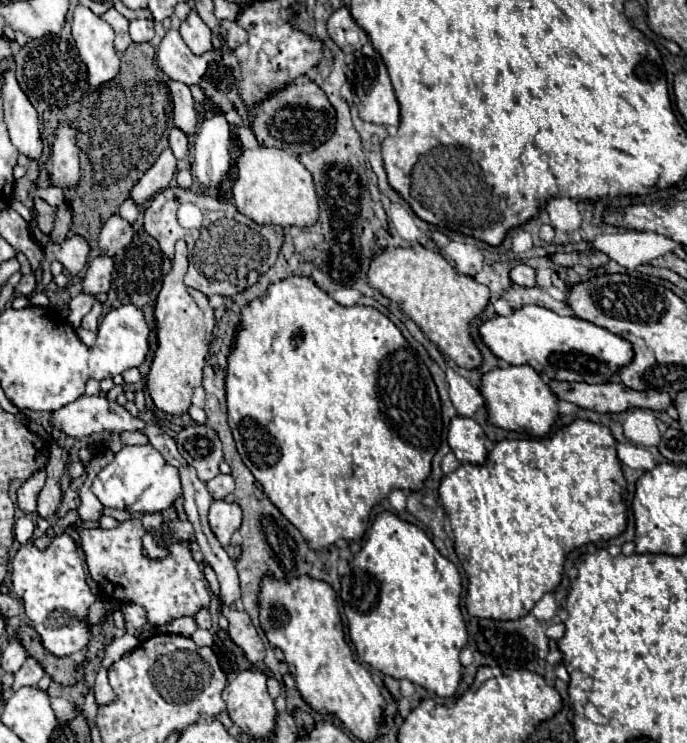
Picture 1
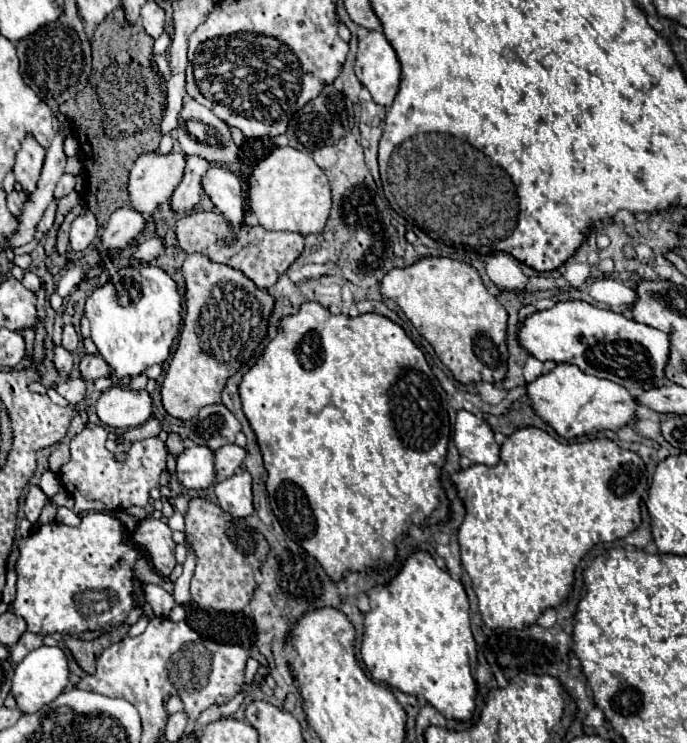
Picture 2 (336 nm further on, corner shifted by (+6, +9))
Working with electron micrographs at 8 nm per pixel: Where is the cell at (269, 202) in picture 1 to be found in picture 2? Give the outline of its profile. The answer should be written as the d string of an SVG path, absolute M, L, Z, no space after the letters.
M276 147L256 163L248 179L248 203L264 229L294 231L300 235L320 233L330 213L330 183L308 151Z

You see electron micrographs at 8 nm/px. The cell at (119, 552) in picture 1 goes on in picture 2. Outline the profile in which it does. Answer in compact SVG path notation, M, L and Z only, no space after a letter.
M146 517L138 521L132 533L132 541L146 553L152 567L162 577L168 577L172 573L172 569L176 567L176 559L174 559L176 543L172 541L172 531L164 521L154 517Z

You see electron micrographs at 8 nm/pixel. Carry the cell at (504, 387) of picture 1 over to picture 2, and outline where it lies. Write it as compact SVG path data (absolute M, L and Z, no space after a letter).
M560 363L550 373L540 375L526 385L532 411L548 423L560 437L574 439L590 435L600 429L618 429L632 421L636 411L636 399L620 385L610 379L598 379L582 373L576 365Z

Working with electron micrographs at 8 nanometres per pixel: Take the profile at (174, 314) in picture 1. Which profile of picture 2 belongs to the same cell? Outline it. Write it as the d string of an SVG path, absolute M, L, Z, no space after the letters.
M200 253L188 255L180 271L186 281L186 317L160 393L164 409L186 421L196 417L200 407L218 403L226 379L252 357L266 335L274 299L240 271L212 263Z

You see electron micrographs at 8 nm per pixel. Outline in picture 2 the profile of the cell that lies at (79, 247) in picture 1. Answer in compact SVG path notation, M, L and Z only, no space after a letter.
M92 213L76 217L70 229L70 249L76 253L84 251L96 239L96 233L98 233L98 223Z

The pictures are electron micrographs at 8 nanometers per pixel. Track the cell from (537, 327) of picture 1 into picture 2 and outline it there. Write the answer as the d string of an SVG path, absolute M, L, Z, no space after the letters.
M558 301L554 307L550 307L546 311L536 311L532 315L528 315L520 325L518 341L520 341L520 347L526 349L538 361L576 365L576 367L580 367L580 371L586 371L588 375L610 379L610 381L626 387L632 395L638 395L642 391L662 387L668 383L664 377L664 365L668 359L668 347L670 347L668 335L654 327L626 319L620 313L614 313L608 309L598 309L586 301Z

